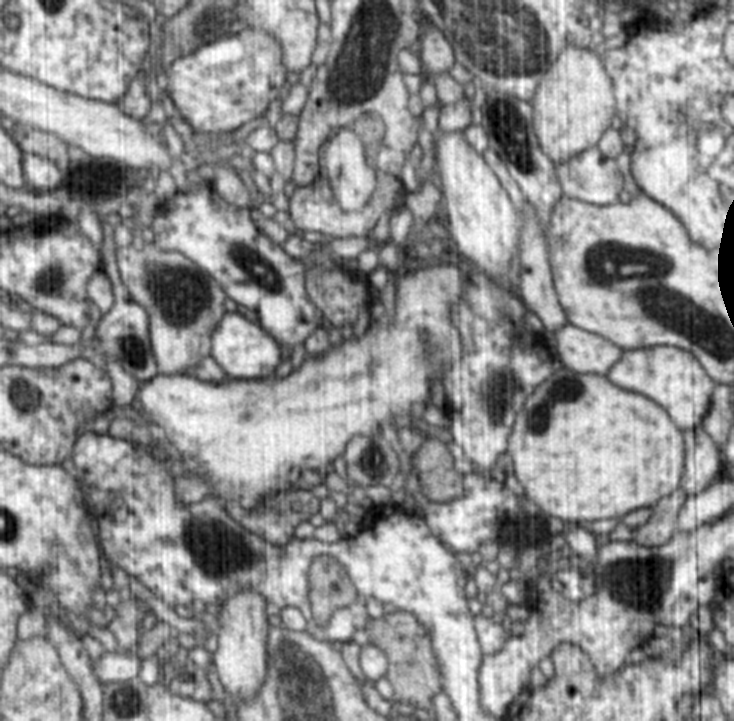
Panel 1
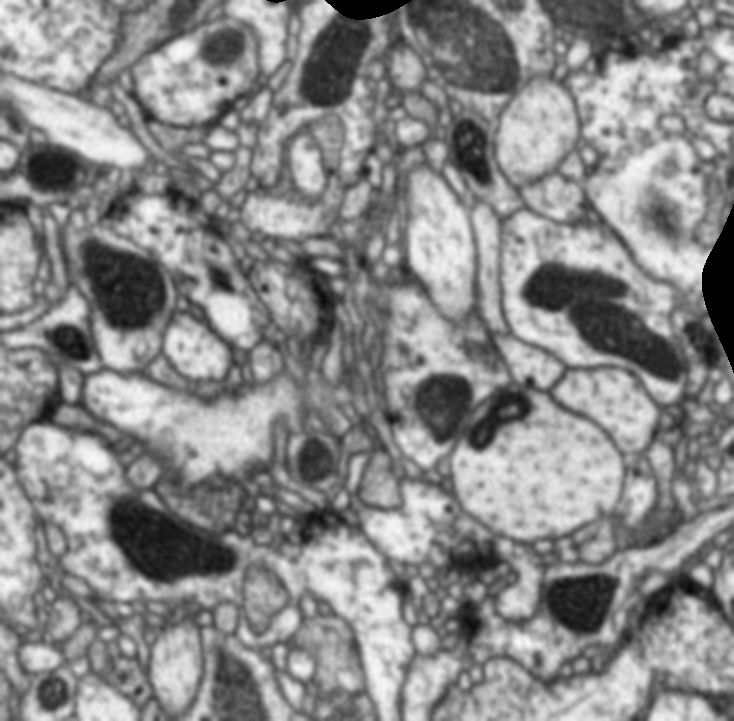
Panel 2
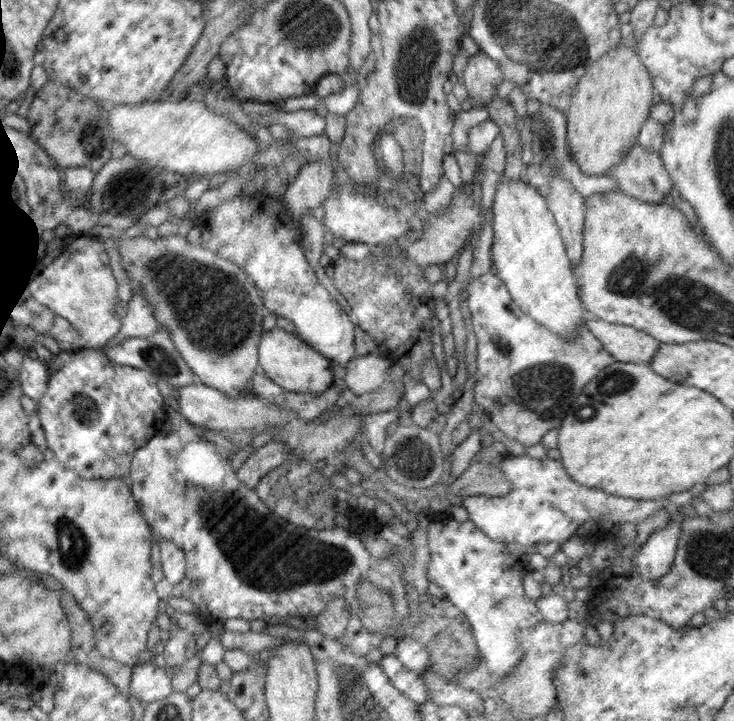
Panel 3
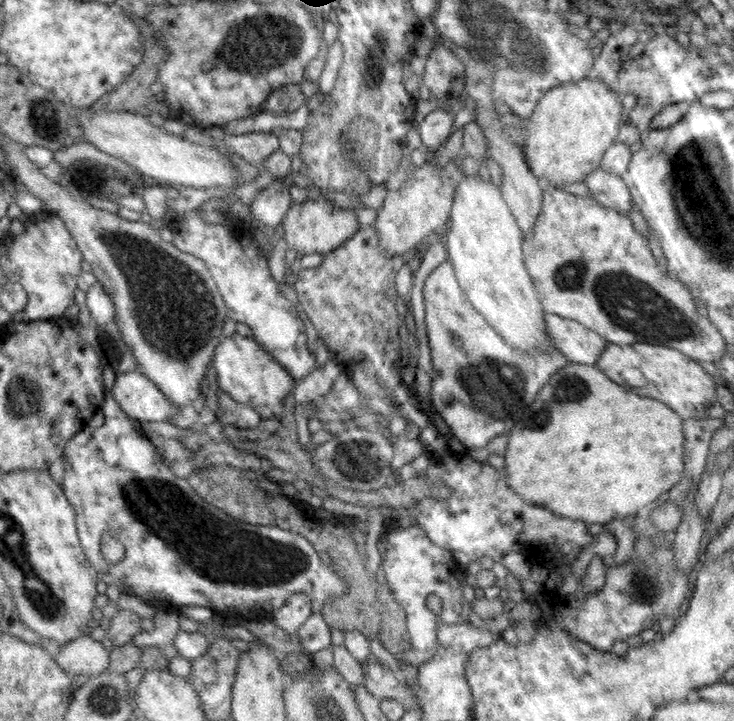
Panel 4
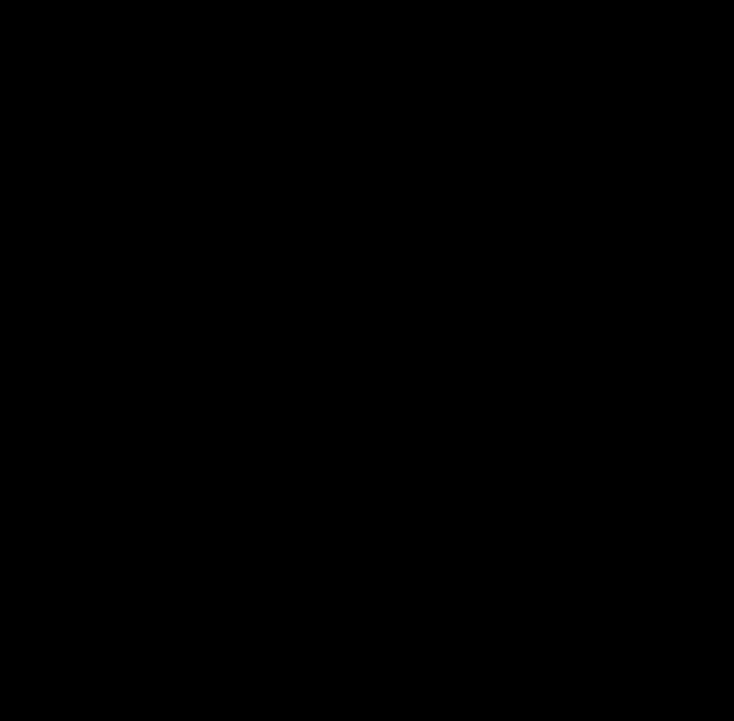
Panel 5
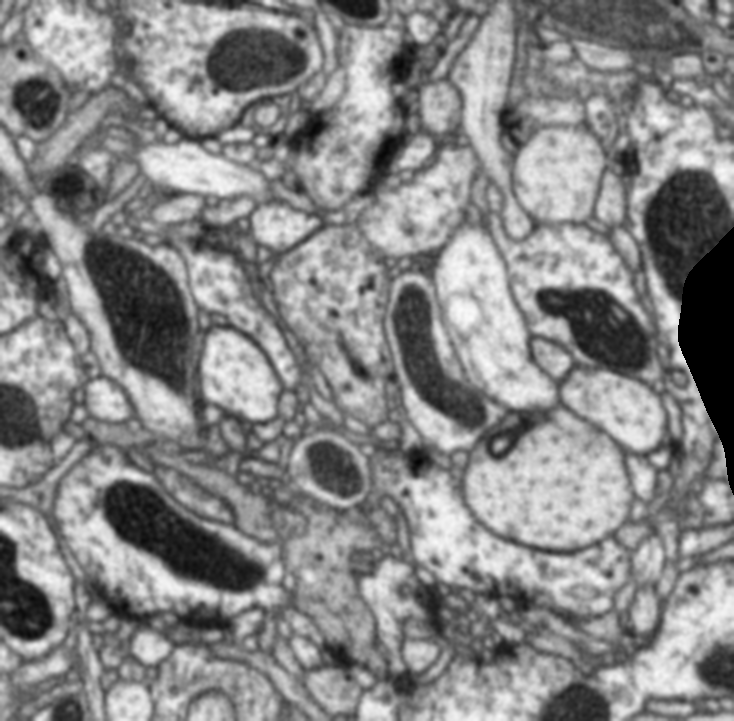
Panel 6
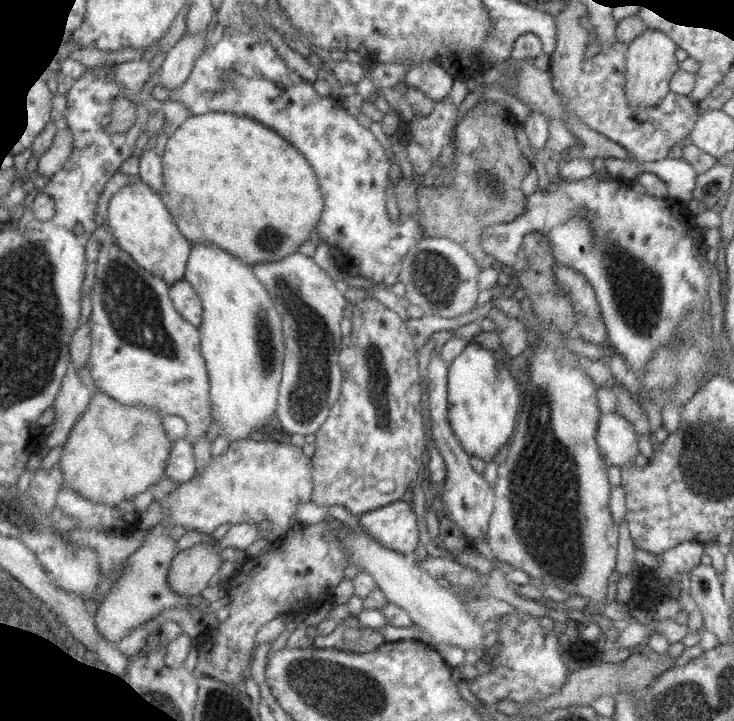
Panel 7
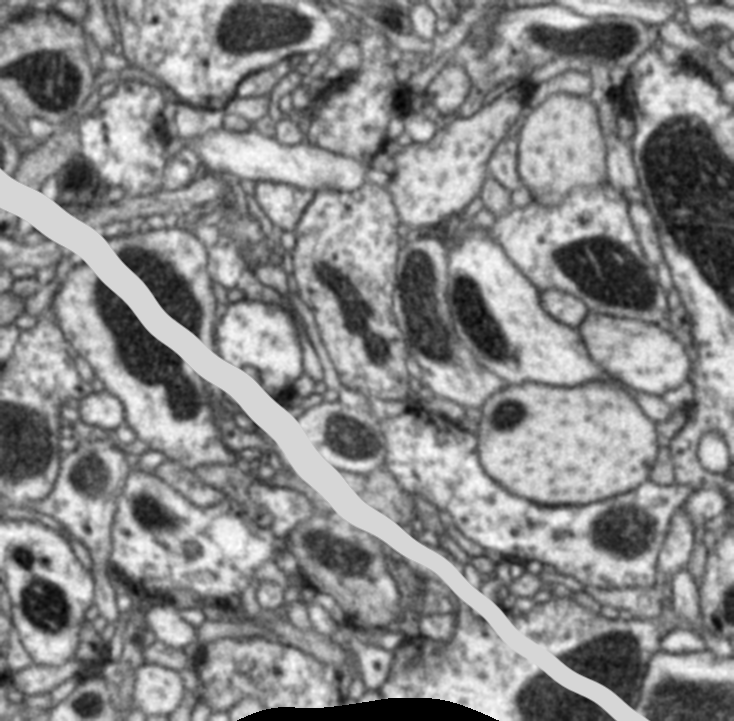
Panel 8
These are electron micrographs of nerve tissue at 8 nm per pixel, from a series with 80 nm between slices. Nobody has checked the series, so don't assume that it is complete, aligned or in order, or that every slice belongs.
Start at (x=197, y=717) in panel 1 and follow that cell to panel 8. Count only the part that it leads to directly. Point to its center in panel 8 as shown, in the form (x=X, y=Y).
(x=158, y=689)

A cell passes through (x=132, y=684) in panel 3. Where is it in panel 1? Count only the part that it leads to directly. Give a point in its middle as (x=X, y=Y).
(x=111, y=668)

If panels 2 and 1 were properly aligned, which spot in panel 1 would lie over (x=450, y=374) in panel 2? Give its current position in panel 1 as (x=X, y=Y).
(x=500, y=362)

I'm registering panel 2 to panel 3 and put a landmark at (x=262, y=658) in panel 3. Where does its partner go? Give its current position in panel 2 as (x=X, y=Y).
(x=150, y=645)

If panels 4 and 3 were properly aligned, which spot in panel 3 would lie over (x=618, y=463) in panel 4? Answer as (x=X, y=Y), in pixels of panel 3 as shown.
(x=663, y=446)

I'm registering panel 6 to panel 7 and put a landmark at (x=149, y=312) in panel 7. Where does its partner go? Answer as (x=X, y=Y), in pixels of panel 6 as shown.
(x=579, y=327)

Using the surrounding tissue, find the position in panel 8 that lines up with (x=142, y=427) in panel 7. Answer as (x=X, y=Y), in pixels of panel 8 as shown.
(x=548, y=172)

